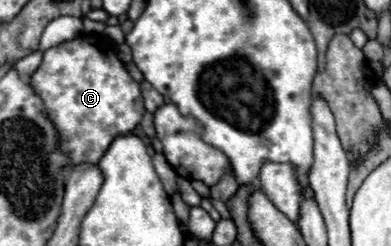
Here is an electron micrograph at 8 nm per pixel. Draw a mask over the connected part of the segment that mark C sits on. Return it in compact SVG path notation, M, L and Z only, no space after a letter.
M82 35L46 49L42 65L30 77L30 83L34 91L42 97L48 117L54 121L56 131L62 137L62 149L70 153L70 165L98 163L108 151L110 143L120 135L132 133L146 111L140 85L128 75L126 67L116 55L116 45L104 35Z

